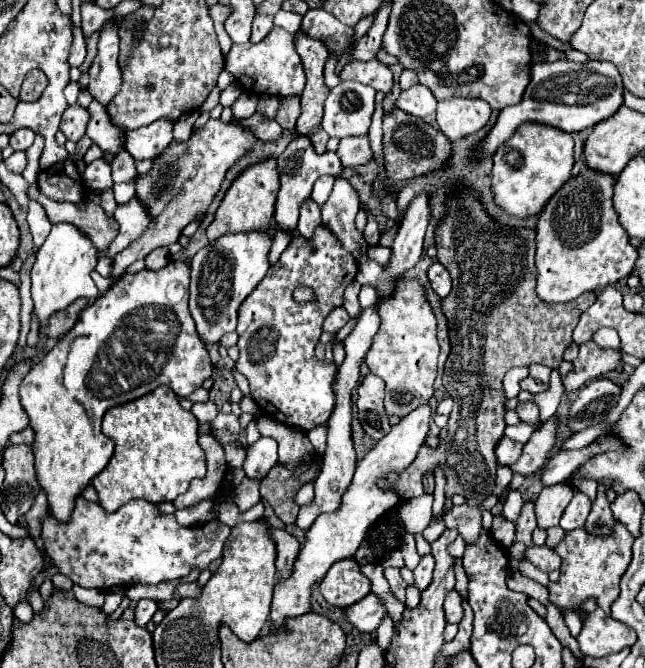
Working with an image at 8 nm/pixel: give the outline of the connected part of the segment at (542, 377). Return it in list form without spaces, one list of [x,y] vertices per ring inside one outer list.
[[[532,364],[528,366],[530,368],[530,376],[538,382],[550,382],[550,368],[548,366],[540,366],[540,364]]]

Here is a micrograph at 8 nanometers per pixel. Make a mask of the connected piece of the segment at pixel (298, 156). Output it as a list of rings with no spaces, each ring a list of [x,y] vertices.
[[[296,136],[288,148],[278,156],[278,174],[280,174],[280,192],[278,192],[278,200],[276,200],[276,214],[274,214],[274,224],[280,230],[286,232],[294,232],[296,224],[298,224],[298,212],[304,200],[310,198],[312,186],[314,182],[324,176],[340,176],[344,166],[340,162],[340,158],[336,156],[336,152],[324,152],[324,154],[316,154],[312,148],[312,142],[304,136]]]

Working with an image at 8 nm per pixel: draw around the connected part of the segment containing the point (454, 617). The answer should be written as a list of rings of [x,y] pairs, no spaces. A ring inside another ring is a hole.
[[[456,590],[448,592],[448,596],[446,596],[446,600],[444,600],[444,612],[446,612],[446,620],[448,620],[448,622],[458,624],[458,622],[462,620],[464,608],[462,608],[462,598],[458,596]]]

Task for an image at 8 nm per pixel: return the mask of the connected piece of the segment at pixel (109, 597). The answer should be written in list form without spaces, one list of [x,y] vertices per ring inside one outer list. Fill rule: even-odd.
[[[114,588],[112,592],[106,592],[106,602],[104,602],[104,614],[112,614],[118,606],[120,606],[120,602],[122,602],[122,598],[124,598],[124,594],[122,594],[124,590],[122,588]]]

